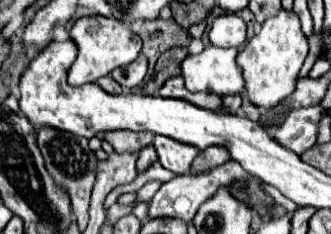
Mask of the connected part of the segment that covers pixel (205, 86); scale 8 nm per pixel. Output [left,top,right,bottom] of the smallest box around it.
[183,46,243,96]

